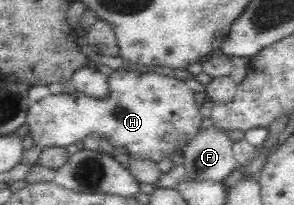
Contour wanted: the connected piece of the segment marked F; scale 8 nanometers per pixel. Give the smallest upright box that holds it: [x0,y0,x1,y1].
[181,126,240,183]

